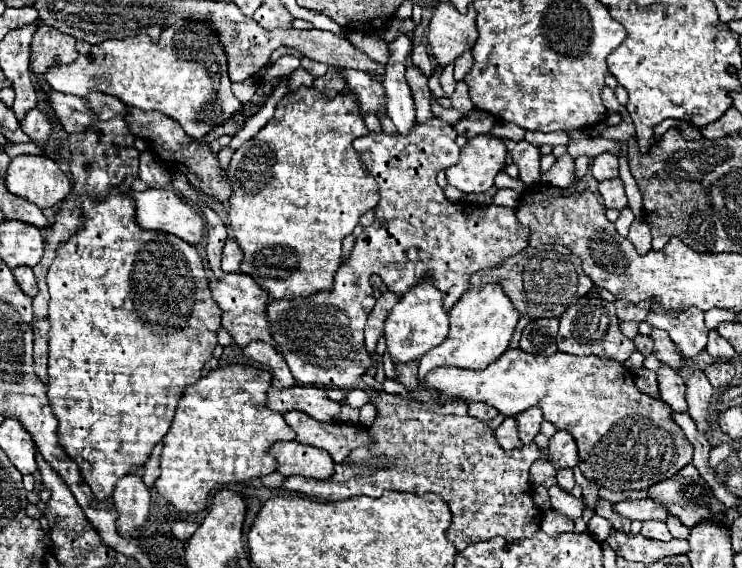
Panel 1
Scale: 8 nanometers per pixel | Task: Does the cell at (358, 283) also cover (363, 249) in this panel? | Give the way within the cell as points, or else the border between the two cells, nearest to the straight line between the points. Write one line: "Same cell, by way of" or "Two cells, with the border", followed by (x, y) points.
Same cell, by way of (362, 280)

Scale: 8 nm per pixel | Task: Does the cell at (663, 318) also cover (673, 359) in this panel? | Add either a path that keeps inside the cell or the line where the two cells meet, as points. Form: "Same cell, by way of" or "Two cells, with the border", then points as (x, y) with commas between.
Two cells, with the border (653, 328), (659, 328), (669, 333), (670, 340), (673, 340), (673, 343), (676, 345), (677, 351), (681, 353), (682, 358), (685, 358), (687, 360)

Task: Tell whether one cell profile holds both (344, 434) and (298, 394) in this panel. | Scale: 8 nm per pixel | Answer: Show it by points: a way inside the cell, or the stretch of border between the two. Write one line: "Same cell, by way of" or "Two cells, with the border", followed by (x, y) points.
Two cells, with the border (283, 414), (289, 411), (297, 410), (298, 412), (308, 413), (311, 417), (313, 417), (314, 420), (317, 421), (339, 421)

